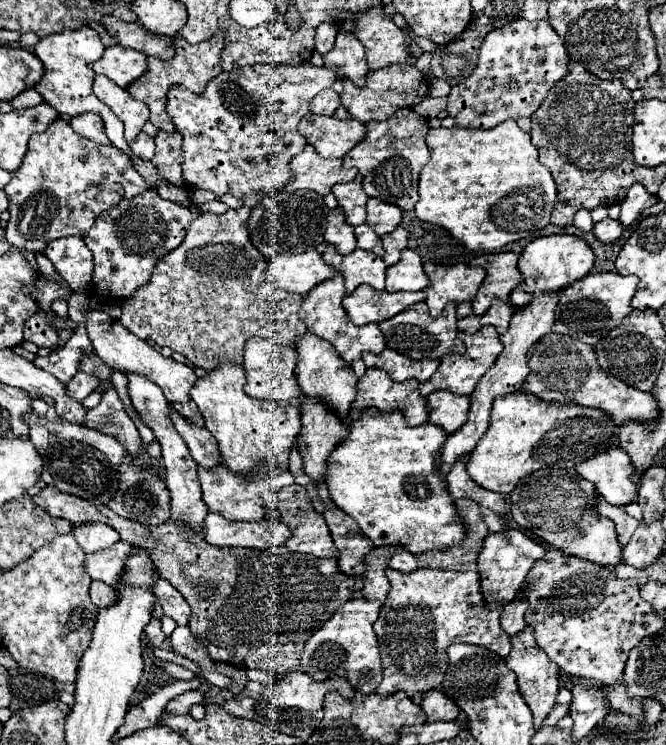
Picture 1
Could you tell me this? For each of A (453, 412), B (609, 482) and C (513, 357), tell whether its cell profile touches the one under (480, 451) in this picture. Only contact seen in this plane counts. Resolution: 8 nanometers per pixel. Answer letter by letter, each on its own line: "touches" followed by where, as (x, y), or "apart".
A: apart
B: touches (597, 454)
C: touches (489, 419)

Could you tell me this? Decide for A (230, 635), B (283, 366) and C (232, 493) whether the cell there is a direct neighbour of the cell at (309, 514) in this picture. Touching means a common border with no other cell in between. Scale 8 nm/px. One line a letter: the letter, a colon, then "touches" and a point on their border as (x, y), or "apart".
A: touches (308, 554)
B: apart
C: touches (279, 491)

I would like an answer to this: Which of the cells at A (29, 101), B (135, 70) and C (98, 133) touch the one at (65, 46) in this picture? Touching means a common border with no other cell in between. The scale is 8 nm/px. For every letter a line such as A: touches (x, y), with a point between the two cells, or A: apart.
A: touches (38, 93)
B: touches (94, 60)
C: touches (102, 121)

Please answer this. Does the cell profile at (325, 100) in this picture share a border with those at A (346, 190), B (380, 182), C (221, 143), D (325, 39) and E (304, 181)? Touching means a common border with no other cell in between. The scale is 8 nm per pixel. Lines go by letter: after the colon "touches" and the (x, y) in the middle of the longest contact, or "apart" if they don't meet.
A: apart
B: apart
C: touches (314, 97)
D: apart
E: apart

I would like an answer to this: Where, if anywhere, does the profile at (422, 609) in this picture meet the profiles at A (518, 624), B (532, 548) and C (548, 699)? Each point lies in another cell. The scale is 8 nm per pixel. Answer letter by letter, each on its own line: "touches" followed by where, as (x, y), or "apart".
A: touches (500, 624)
B: touches (482, 593)
C: touches (510, 647)

